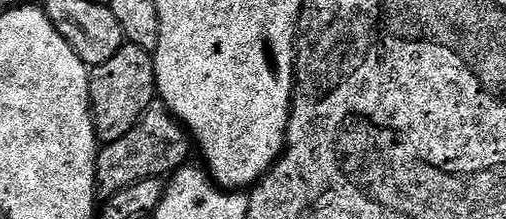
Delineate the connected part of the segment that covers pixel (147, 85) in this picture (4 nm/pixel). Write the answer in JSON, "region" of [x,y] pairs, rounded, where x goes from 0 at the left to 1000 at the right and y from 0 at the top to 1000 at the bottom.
{"region":[[[249,192],[245,215],[219,260],[219,279],[204,279],[204,297],[182,311],[176,347],[176,484],[184,493],[184,580],[192,594],[192,630],[202,658],[235,644],[279,539],[294,484],[306,466],[310,434],[310,356],[302,329],[302,256],[281,215]]]}

